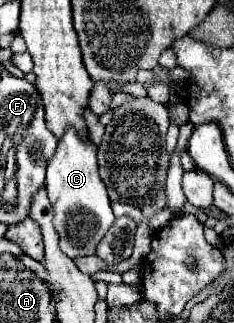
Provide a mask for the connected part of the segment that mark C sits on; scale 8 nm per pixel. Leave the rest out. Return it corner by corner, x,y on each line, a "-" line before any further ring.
68,128
48,162
46,190
54,206
54,226
60,236
60,248
70,258
94,254
98,242
114,222
108,192
98,174
96,150
96,144
88,136
80,136
74,128

